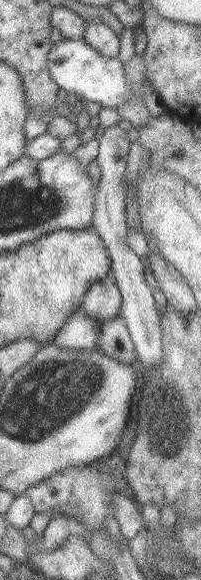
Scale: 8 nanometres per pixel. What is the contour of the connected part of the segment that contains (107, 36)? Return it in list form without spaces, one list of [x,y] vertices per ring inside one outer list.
[[[98,18],[85,21],[82,40],[102,57],[116,58],[119,50],[119,38],[112,29]]]

